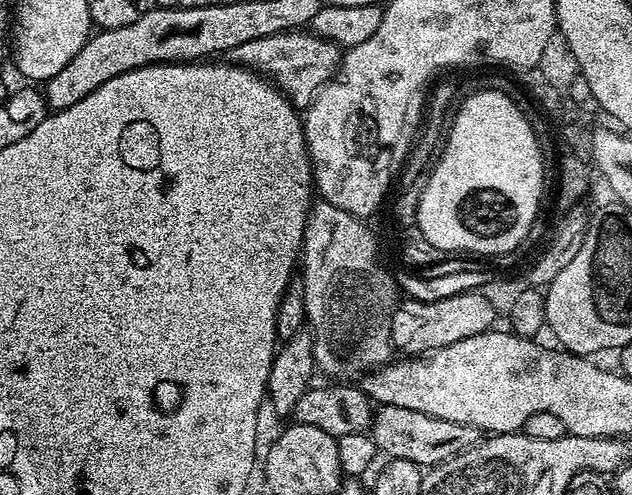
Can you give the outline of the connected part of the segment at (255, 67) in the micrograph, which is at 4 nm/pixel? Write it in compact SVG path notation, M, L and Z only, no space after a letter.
M311 30L279 32L266 38L254 38L254 42L242 42L226 54L227 63L251 68L253 72L272 81L297 110L307 110L318 90L340 71L341 45Z

